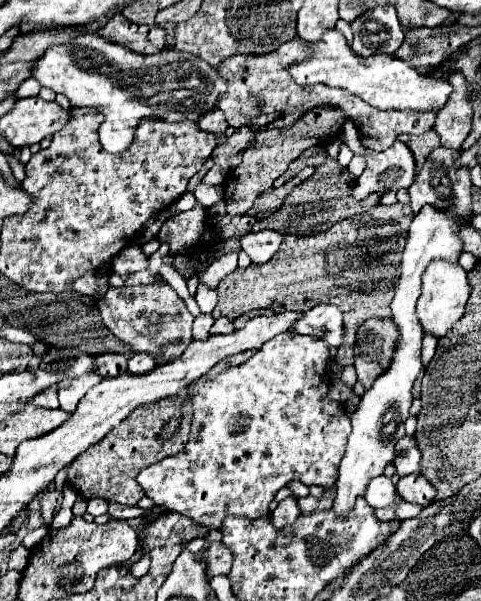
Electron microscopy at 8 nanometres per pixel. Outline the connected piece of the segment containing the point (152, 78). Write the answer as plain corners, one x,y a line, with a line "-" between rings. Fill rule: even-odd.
91,33
75,37
73,41
69,41
65,45
53,45
53,47
49,47
47,53
35,63
33,77
41,83
41,87
49,87
55,93
63,93
71,101
71,107
95,107
99,113
103,113
105,115
105,123
101,125
101,145
103,145
105,151
109,151
113,155
123,153
133,143
133,133
135,133
135,129
137,129
137,125
141,121
145,121
145,119
161,119
161,121
169,121
169,123
197,121
197,117
201,117
201,113
207,113
209,109
215,109
221,93
225,93
225,79
219,77
219,73
207,61
201,61
201,57
197,57
197,55
189,55
189,53
183,53
183,51
177,51
177,49
165,49
165,51
161,51
157,55
141,55
141,53
133,53
131,49
123,49
121,45
113,45
111,41
105,41
103,37
91,35

